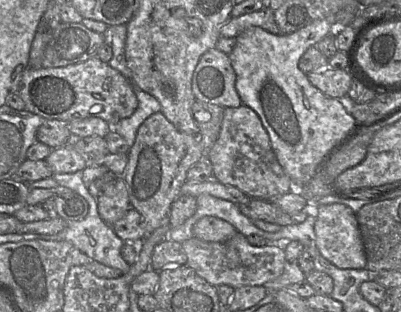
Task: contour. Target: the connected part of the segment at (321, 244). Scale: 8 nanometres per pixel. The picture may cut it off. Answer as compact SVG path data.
M341 203L318 206L318 215L314 224L316 246L326 260L339 269L364 269L366 256L355 213Z

